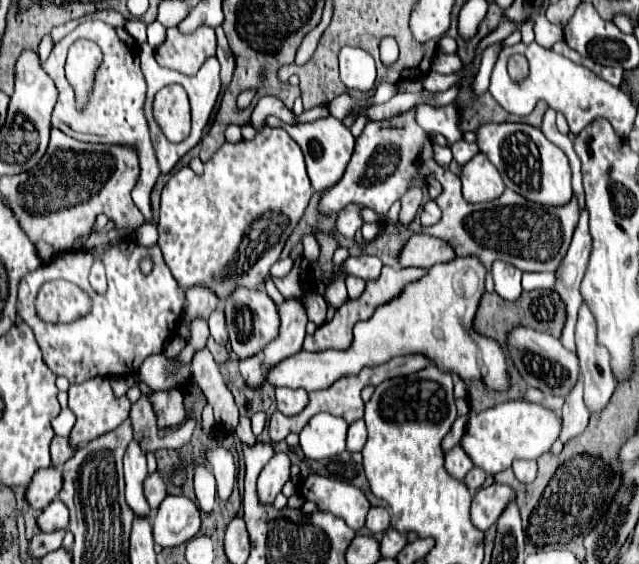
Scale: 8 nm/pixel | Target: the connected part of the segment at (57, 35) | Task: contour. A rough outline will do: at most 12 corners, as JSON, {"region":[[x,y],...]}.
{"region":[[72,20],[56,26],[50,32],[52,42],[60,42],[68,32],[72,32],[82,20]]}

